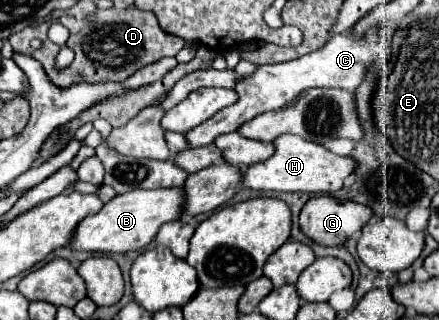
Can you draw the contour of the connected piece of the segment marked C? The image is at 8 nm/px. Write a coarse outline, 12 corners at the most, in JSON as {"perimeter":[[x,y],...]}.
{"perimeter":[[395,27],[367,45],[351,33],[237,79],[239,99],[187,133],[213,143],[305,89],[355,91],[371,63],[389,67]]}

